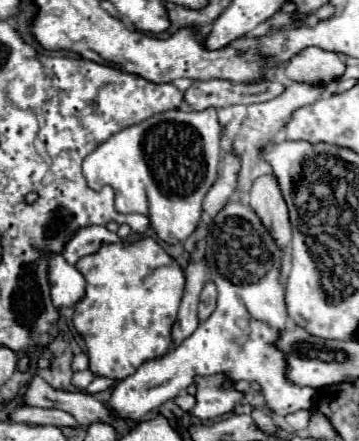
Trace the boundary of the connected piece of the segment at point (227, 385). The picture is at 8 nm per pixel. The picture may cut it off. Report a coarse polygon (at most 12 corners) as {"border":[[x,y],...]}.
{"border":[[225,374],[195,378],[193,414],[213,420],[245,396]]}

